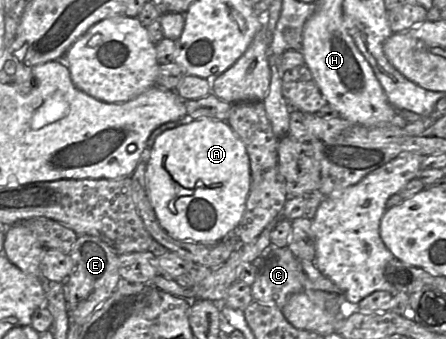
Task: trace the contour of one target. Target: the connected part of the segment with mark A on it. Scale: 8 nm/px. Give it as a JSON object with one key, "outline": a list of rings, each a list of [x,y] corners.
{"outline":[[[202,118],[166,130],[153,144],[146,170],[150,203],[160,226],[172,238],[196,243],[218,243],[240,224],[251,187],[246,147],[226,121]]]}

